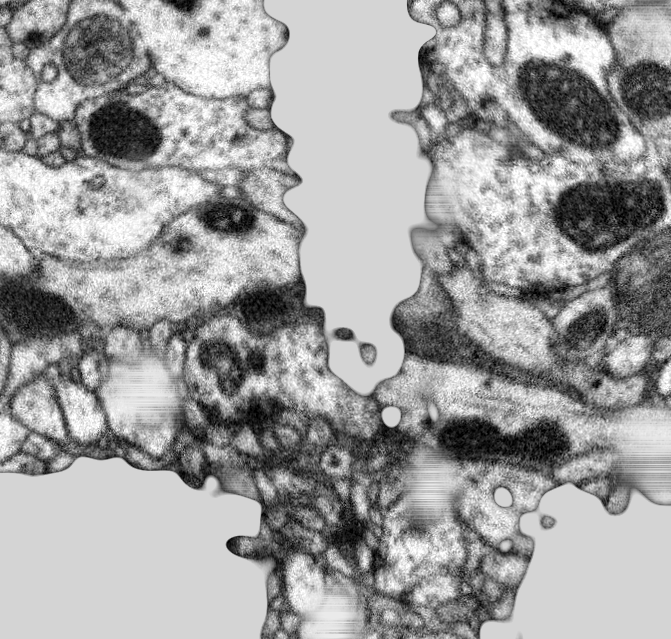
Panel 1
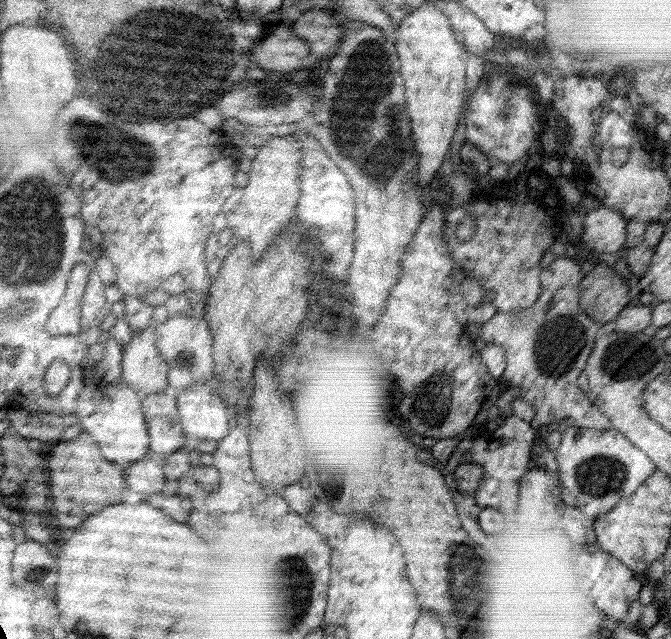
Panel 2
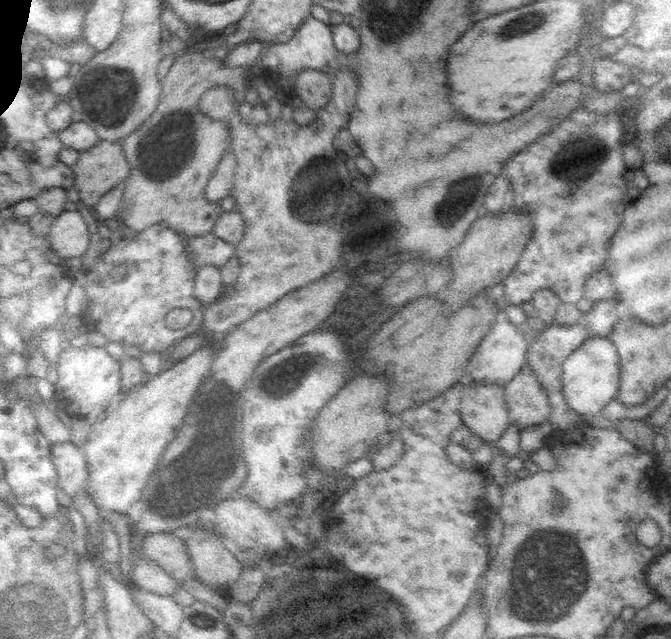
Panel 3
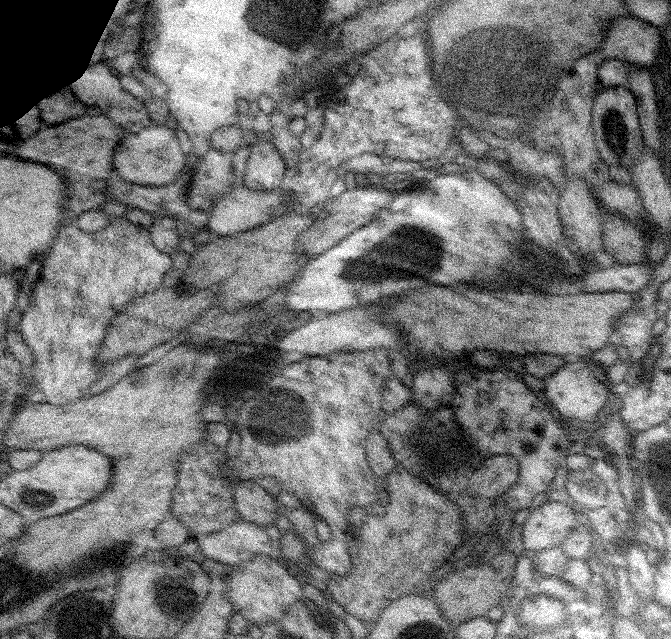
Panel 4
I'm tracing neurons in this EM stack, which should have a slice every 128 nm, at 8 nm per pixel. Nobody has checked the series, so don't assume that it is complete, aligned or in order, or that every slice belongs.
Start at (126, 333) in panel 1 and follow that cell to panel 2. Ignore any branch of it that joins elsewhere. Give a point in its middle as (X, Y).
(467, 476)

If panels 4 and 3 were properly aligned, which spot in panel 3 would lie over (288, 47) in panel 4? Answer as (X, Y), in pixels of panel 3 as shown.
(532, 531)

